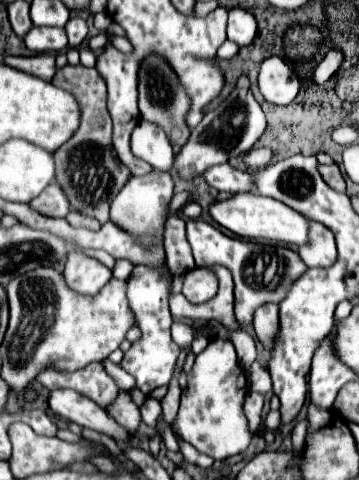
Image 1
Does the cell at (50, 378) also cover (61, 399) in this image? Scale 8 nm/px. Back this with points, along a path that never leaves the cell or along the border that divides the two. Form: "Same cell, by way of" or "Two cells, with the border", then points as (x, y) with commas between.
Two cells, with the border (50, 391), (52, 389), (68, 388), (83, 394), (83, 396), (87, 396), (87, 398), (94, 400), (101, 408), (105, 409)

